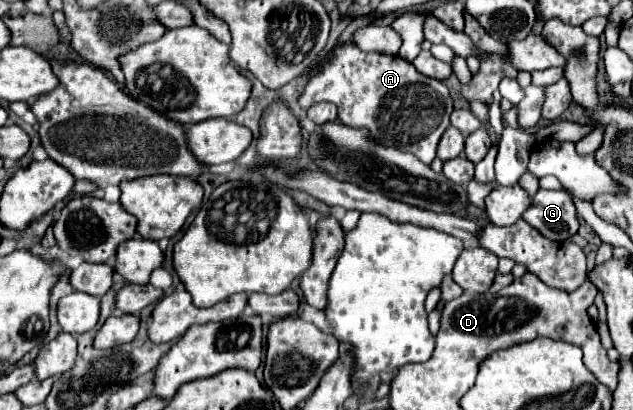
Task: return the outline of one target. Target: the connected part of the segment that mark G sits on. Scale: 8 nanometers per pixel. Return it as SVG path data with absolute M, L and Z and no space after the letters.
M538 190L522 218L542 236L564 242L578 232L578 214L572 198L564 190Z

